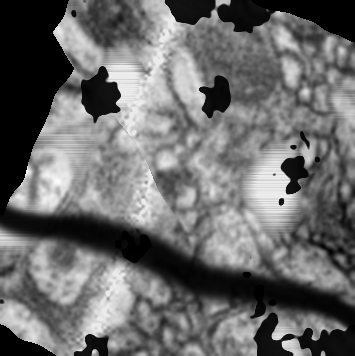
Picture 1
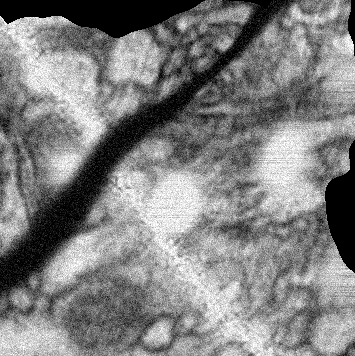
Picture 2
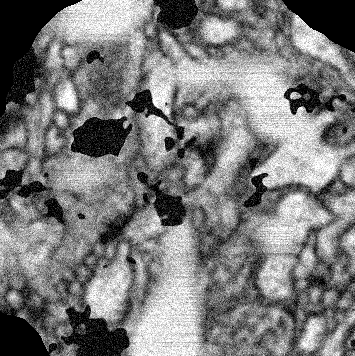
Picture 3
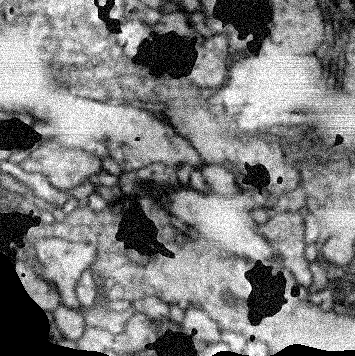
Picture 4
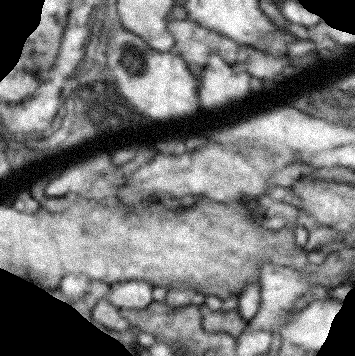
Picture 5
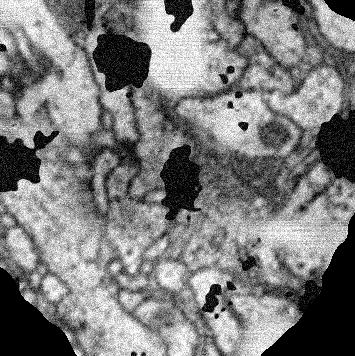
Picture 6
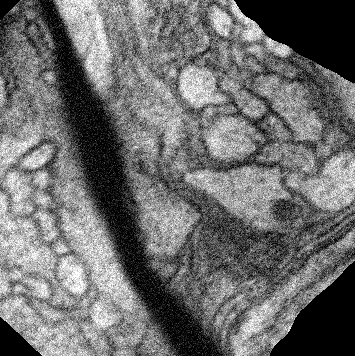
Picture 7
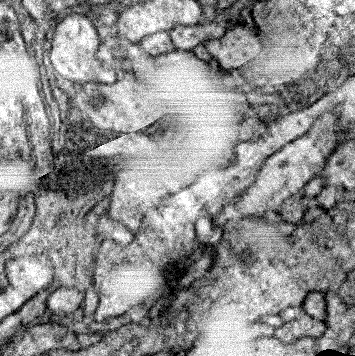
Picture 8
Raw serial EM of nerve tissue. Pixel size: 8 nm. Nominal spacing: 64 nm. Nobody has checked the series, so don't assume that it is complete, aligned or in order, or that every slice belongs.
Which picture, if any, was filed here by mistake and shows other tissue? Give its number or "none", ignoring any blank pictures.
none

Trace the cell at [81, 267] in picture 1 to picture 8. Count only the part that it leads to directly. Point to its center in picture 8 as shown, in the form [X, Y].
[75, 41]

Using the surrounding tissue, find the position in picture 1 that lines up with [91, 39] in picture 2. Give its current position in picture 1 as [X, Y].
[62, 318]

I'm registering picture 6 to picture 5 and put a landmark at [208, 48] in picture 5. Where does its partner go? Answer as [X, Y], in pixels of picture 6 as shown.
[256, 63]

